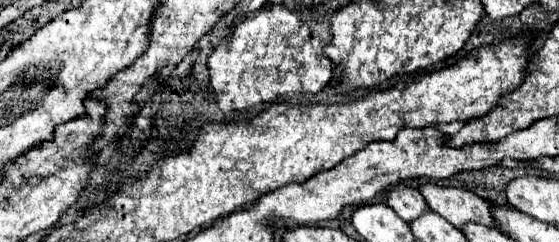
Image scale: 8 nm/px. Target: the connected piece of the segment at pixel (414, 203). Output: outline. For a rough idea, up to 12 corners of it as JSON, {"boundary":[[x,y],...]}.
{"boundary":[[405,185],[385,201],[403,221],[413,221],[429,207],[423,195]]}

